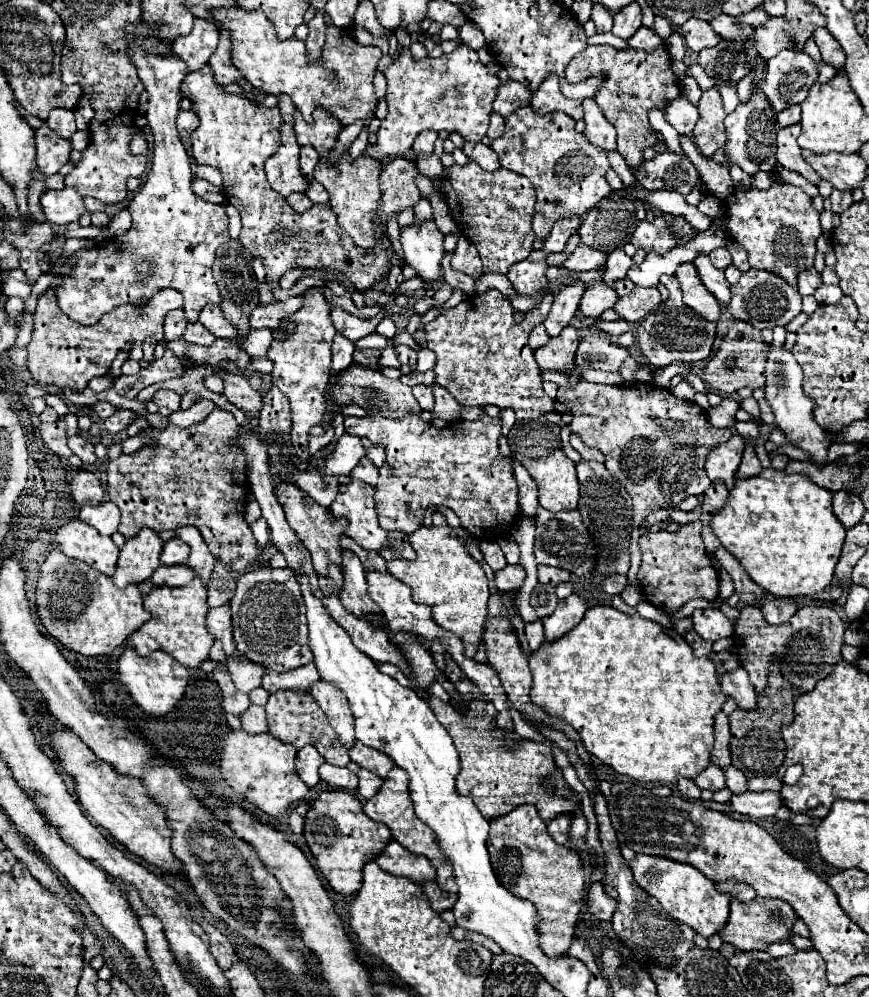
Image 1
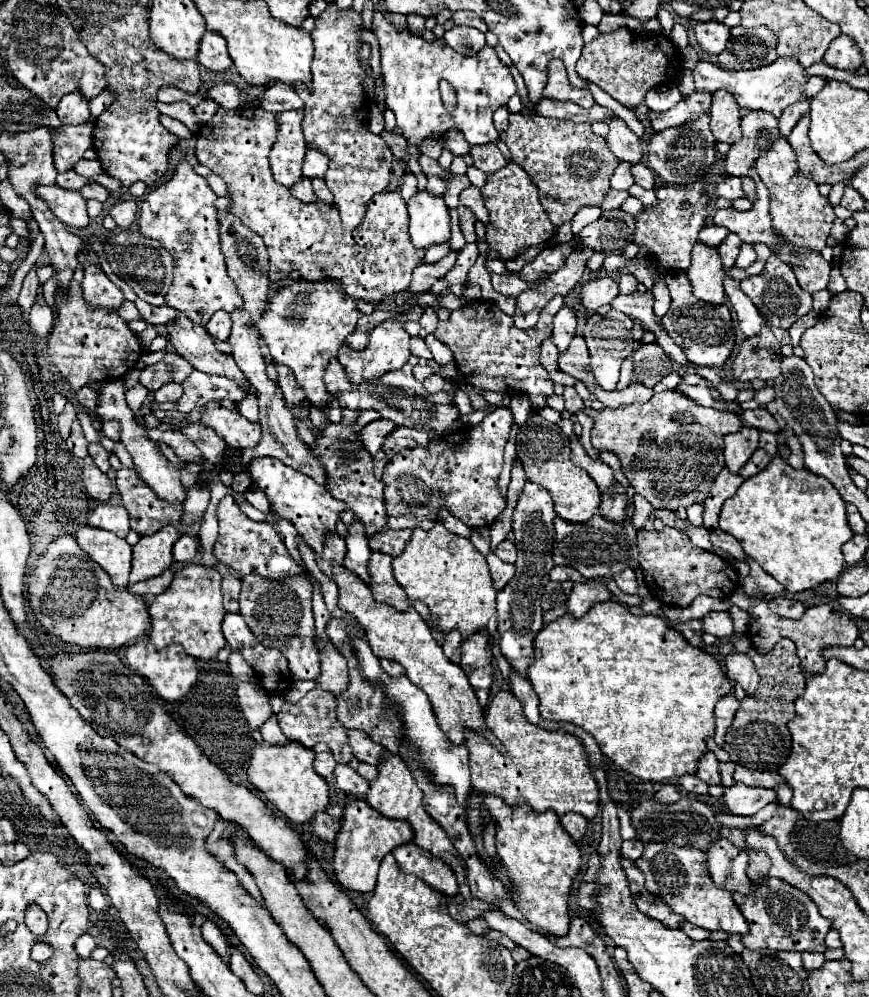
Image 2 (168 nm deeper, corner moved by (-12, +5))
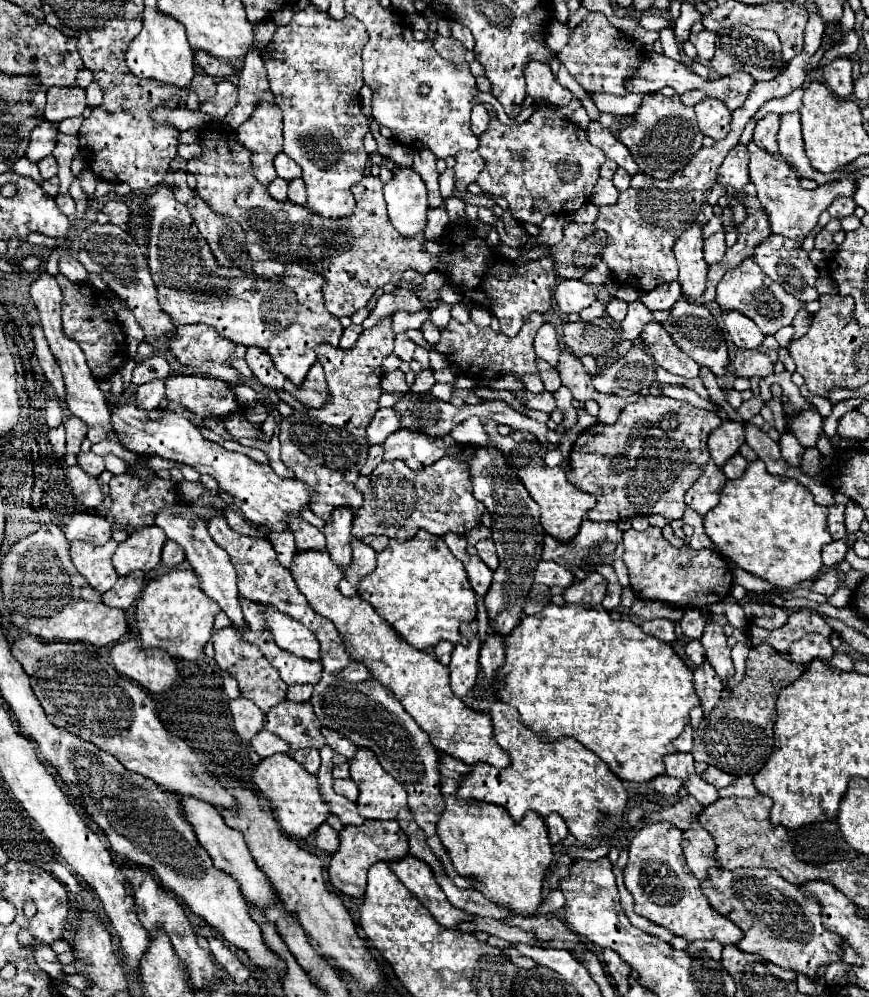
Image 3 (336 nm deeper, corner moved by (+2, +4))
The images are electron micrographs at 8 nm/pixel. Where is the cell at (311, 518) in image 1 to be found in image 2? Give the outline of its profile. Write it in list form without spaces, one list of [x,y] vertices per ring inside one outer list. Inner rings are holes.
[[[253,458],[249,462],[247,472],[249,472],[251,480],[255,482],[255,486],[267,494],[273,518],[275,520],[285,518],[287,522],[291,522],[295,526],[295,530],[299,532],[299,536],[303,536],[307,546],[311,546],[317,554],[321,554],[325,534],[335,532],[335,524],[337,524],[341,508],[345,508],[345,504],[335,500],[327,492],[327,488],[313,482],[313,478],[285,466],[283,462],[279,462],[275,458]]]

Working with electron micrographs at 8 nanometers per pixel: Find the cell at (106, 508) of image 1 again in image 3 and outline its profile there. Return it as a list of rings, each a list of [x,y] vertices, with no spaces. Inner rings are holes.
[[[75,513],[65,527],[69,541],[87,541],[93,545],[105,545],[111,539],[111,523],[95,513]]]

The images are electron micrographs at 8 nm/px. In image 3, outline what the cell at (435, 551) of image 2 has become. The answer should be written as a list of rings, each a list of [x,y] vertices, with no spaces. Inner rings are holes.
[[[425,529],[403,543],[391,539],[389,545],[381,553],[377,553],[375,571],[361,581],[361,597],[369,601],[377,609],[377,613],[381,613],[381,617],[385,617],[387,623],[391,623],[393,629],[417,649],[435,647],[441,639],[457,643],[461,639],[459,625],[463,621],[471,623],[477,617],[477,595],[471,589],[463,563],[449,551],[443,537],[437,537]]]

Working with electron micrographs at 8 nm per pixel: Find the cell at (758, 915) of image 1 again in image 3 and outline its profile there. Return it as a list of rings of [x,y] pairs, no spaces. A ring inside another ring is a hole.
[[[709,869],[709,881],[701,883],[701,889],[705,893],[705,897],[709,899],[711,907],[717,909],[721,915],[725,915],[727,919],[731,919],[743,933],[745,937],[737,943],[737,947],[741,951],[747,953],[755,953],[765,961],[771,963],[779,963],[779,967],[783,969],[793,969],[795,973],[803,973],[807,977],[817,977],[817,969],[823,963],[835,963],[841,959],[841,951],[839,945],[843,943],[841,937],[837,937],[835,933],[827,931],[821,925],[821,907],[815,903],[817,899],[805,899],[801,895],[801,891],[785,881],[777,871],[769,871],[769,869]]]

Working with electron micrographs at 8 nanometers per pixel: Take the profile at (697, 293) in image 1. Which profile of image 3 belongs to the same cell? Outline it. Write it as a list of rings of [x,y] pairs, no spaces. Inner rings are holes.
[[[693,225],[689,231],[677,239],[675,247],[675,259],[679,263],[679,283],[683,289],[683,295],[689,299],[697,299],[705,291],[707,281],[707,263],[703,259],[703,237],[701,227]]]

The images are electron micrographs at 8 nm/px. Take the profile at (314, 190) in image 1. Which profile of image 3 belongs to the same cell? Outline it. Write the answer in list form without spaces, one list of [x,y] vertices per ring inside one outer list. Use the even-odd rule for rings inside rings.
[[[293,179],[289,183],[289,201],[297,203],[297,205],[305,205],[307,203],[307,187],[303,179]]]

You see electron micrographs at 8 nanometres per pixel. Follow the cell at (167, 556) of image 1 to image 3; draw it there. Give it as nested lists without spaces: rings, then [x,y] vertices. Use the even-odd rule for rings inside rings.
[[[167,541],[167,543],[163,545],[161,561],[163,561],[167,567],[175,567],[175,565],[179,565],[183,559],[185,559],[185,553],[181,551],[181,545],[177,545],[177,543],[173,543],[173,541]]]

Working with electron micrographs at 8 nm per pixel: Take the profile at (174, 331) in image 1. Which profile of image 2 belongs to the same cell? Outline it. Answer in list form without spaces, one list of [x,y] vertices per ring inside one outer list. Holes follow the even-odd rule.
[[[141,298],[135,300],[135,308],[139,310],[141,318],[143,318],[147,324],[153,324],[153,326],[157,326],[157,324],[167,324],[167,322],[177,314],[175,308],[169,308],[169,306],[153,308],[149,302],[145,302],[145,300],[141,300]]]

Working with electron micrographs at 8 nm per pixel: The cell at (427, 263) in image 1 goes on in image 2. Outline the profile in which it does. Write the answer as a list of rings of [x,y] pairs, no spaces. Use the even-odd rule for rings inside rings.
[[[427,190],[415,192],[409,202],[409,236],[413,246],[429,248],[451,238],[449,226],[449,208],[441,196],[433,196]]]

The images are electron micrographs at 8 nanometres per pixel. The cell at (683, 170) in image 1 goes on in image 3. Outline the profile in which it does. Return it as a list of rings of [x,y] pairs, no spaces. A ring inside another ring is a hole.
[[[661,93],[647,95],[635,113],[637,123],[633,127],[623,127],[619,137],[621,143],[629,147],[639,169],[655,179],[669,179],[677,171],[681,171],[701,149],[703,133],[697,127],[693,107],[685,107],[679,95],[665,97]]]

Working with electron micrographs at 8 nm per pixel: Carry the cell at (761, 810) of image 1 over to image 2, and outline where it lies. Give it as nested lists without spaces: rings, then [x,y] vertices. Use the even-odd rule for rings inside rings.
[[[743,784],[723,788],[723,802],[735,816],[753,816],[773,800],[777,800],[777,794],[767,788],[749,788]]]

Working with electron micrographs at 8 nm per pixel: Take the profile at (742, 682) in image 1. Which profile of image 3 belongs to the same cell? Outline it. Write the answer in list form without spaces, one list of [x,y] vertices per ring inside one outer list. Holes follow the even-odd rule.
[[[707,619],[707,627],[701,637],[701,643],[705,643],[703,647],[707,653],[707,661],[711,663],[715,673],[727,683],[735,675],[735,667],[733,667],[731,649],[727,647],[727,637],[721,625],[717,625],[713,619]]]

